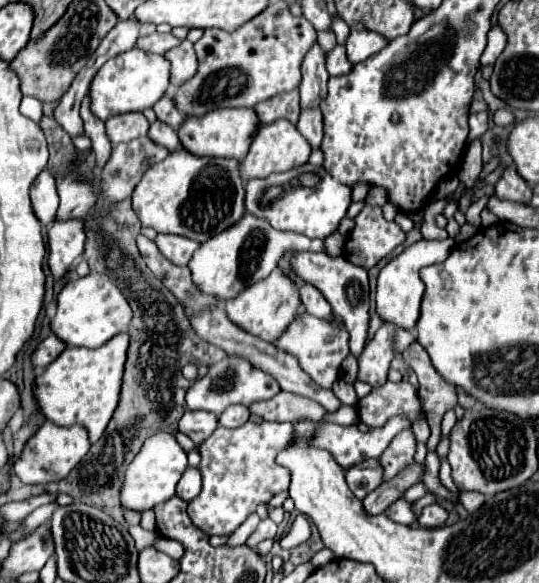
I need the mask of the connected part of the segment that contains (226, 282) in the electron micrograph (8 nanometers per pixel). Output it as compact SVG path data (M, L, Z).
M244 212L244 216L236 224L212 236L212 240L200 244L188 268L192 270L192 278L196 280L196 284L200 284L202 292L212 292L214 296L220 296L220 300L228 300L238 292L242 292L246 286L254 284L256 280L266 278L278 266L280 258L286 252L322 250L322 248L324 244L320 240L310 240L308 236L300 236L296 232L276 230L268 224L268 220Z

